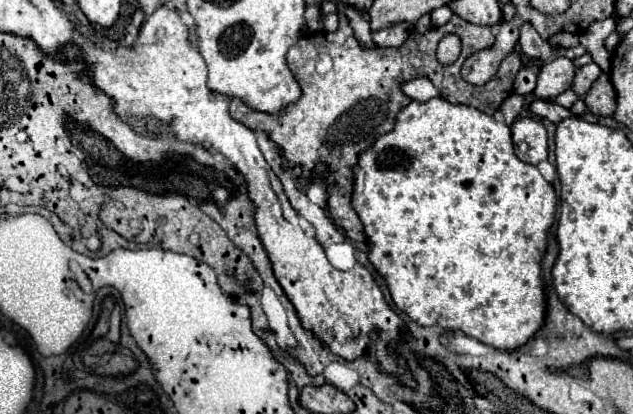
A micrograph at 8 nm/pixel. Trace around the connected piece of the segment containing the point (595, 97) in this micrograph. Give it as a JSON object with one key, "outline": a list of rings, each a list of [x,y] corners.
{"outline":[[[602,73],[590,87],[590,91],[584,97],[584,103],[588,111],[596,117],[600,115],[612,115],[616,109],[616,93],[612,87],[612,81],[606,73]]]}

